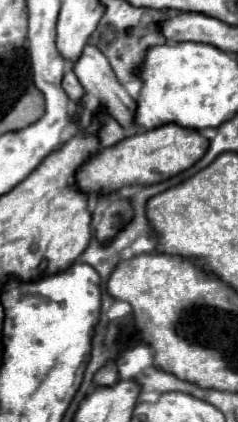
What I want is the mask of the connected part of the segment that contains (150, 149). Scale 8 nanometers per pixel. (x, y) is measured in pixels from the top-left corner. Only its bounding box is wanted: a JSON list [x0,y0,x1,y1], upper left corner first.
[77,125,209,193]

